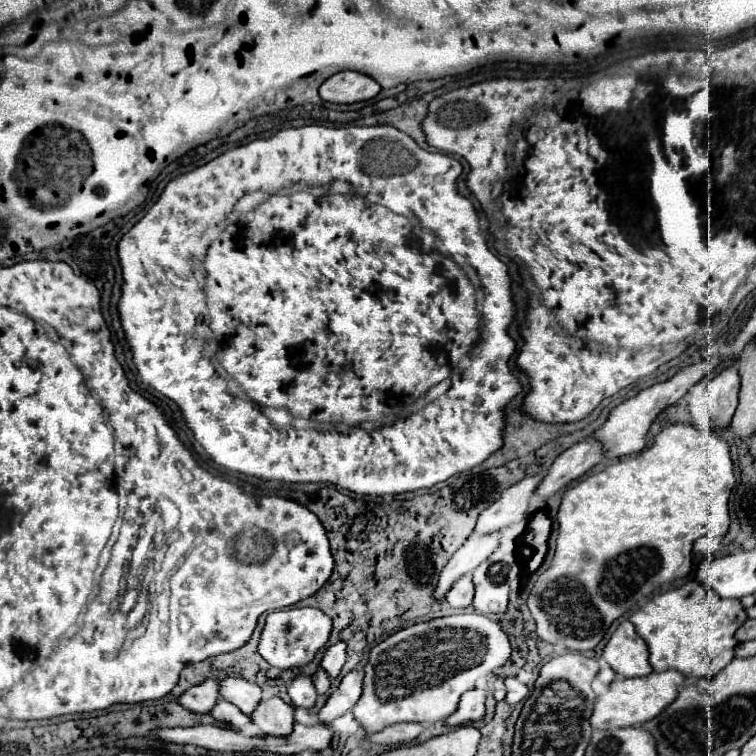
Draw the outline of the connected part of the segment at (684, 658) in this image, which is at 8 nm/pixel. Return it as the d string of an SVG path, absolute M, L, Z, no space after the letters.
M693 579L681 587L673 587L655 595L641 609L631 613L631 623L649 647L649 663L653 671L677 669L685 677L713 677L731 663L737 641L733 633L747 621L745 607L739 599L721 599L713 595L701 581Z

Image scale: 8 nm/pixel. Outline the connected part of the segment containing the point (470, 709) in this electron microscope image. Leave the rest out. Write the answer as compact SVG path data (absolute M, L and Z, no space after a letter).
M471 689L461 695L457 711L447 719L447 725L465 725L483 719L485 715L485 691L483 689Z

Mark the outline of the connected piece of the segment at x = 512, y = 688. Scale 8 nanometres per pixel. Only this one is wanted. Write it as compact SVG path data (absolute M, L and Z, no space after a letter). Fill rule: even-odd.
M507 677L505 679L505 685L507 689L505 701L509 705L515 705L529 695L528 687L521 684L515 677Z

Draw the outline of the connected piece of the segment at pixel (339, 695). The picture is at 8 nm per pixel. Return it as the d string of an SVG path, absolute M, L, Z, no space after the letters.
M351 671L339 683L339 687L329 695L327 703L319 711L319 723L329 725L333 719L345 715L361 697L361 677L363 671Z

